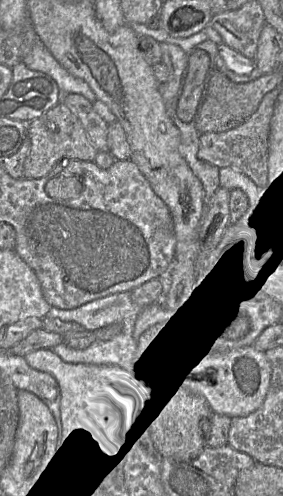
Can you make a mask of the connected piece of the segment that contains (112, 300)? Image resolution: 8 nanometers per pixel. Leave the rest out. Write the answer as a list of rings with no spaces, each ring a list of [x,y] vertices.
[[[130,293],[112,294],[83,304],[74,309],[60,309],[52,307],[47,316],[63,322],[73,322],[82,326],[88,331],[95,331],[112,324],[121,324],[128,314],[132,314],[134,303],[131,300]]]

